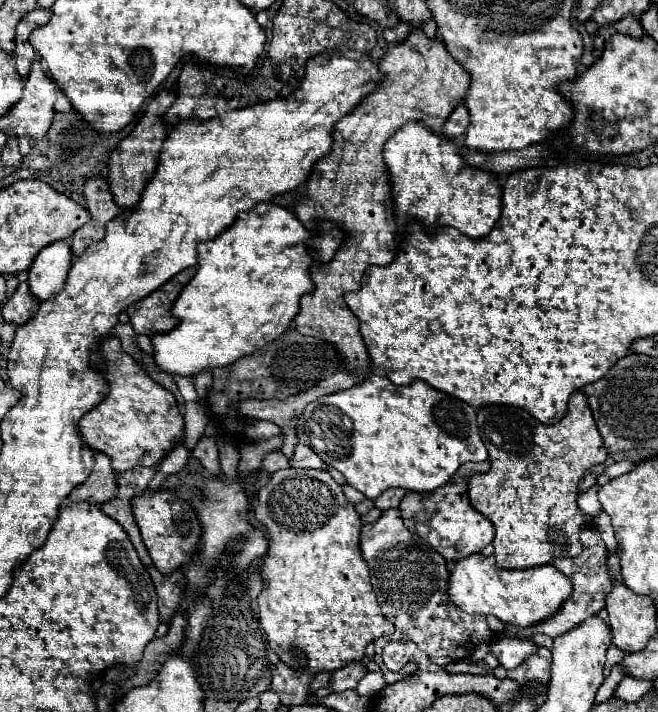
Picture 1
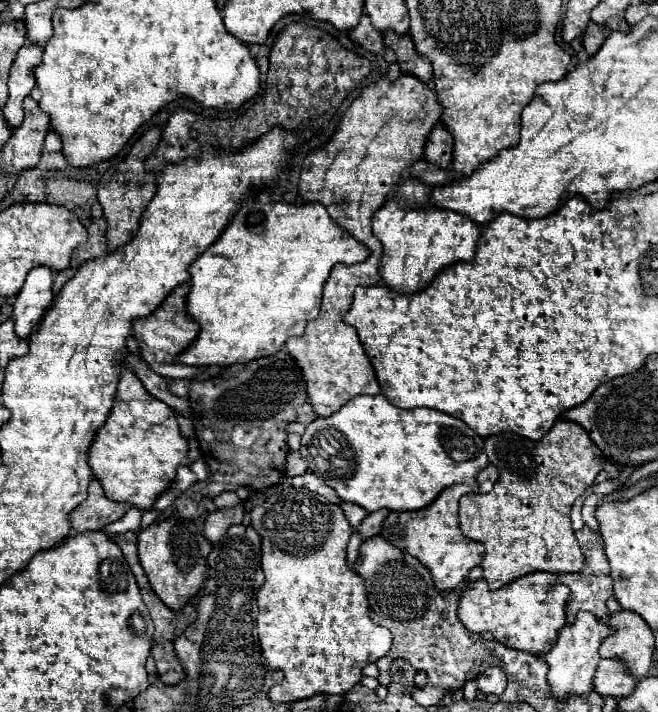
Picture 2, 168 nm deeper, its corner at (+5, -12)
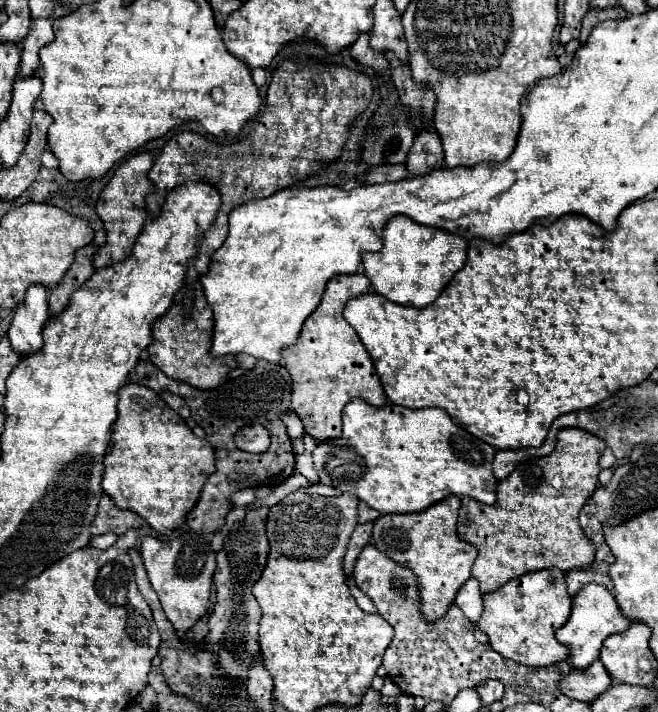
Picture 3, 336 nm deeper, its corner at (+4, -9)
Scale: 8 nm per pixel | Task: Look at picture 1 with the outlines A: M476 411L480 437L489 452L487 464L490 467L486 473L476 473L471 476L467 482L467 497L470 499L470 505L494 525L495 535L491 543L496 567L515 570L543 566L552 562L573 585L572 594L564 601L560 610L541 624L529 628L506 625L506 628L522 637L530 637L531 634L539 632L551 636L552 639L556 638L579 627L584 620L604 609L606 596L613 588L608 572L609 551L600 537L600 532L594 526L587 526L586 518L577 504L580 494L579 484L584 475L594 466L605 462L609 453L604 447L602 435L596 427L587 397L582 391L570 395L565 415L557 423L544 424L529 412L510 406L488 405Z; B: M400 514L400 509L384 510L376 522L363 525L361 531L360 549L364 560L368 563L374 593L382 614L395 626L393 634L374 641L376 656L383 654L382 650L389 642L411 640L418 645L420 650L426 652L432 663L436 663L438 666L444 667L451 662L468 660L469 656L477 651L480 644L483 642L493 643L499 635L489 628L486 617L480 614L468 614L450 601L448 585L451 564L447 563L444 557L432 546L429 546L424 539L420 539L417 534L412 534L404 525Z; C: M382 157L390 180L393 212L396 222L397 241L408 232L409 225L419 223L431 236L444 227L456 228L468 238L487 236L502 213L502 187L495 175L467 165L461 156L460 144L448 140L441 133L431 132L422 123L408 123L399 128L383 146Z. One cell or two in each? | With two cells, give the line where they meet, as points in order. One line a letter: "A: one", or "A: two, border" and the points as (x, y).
A: two, border (587, 526), (579, 535), (582, 544), (579, 554), (573, 557), (558, 557), (552, 562)
B: one
C: one

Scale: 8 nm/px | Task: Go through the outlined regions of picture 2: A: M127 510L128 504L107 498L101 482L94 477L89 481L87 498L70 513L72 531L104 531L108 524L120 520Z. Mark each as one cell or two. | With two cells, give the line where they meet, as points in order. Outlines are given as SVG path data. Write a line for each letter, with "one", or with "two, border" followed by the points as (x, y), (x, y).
A: one

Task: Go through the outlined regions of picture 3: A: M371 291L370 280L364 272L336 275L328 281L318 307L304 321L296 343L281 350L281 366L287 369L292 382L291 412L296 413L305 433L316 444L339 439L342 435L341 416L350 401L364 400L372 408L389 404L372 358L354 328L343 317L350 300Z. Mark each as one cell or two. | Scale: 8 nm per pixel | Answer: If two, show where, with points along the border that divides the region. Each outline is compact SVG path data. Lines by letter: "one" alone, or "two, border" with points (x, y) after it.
A: one

